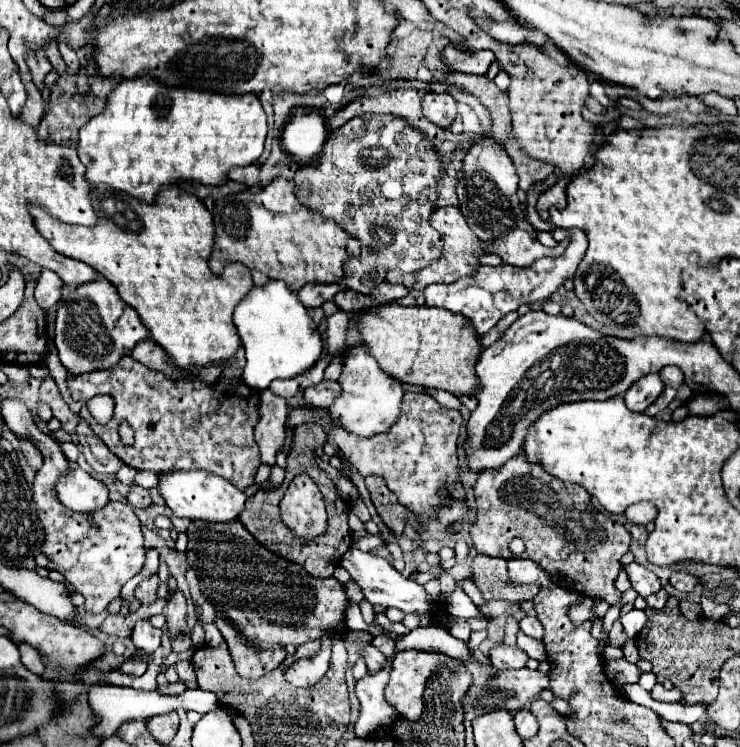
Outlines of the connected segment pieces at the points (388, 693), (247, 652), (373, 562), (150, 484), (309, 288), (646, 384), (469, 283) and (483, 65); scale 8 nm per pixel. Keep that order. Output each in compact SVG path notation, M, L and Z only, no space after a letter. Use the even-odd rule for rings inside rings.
M405 650L395 654L395 666L391 670L391 680L385 688L385 700L397 710L399 718L403 720L419 720L421 712L423 712L423 690L425 690L425 682L429 680L431 672L435 670L437 664L441 664L441 656L443 656L443 664L457 668L461 666L459 660L453 660L445 654L433 654L433 652L421 652L421 650Z
M215 614L215 626L223 634L235 668L243 678L261 678L263 674L275 670L287 654L283 646L273 646L267 650L247 646L247 642L239 638L239 632L231 626L231 622L227 622L227 618L223 618L223 614Z
M349 548L343 558L339 560L339 564L349 572L351 580L361 588L365 600L373 606L395 606L401 608L407 614L427 614L435 610L435 602L433 598L425 592L423 586L419 586L415 580L409 580L405 576L401 576L385 558L381 556L373 556L373 554L365 554L357 548Z
M137 472L137 476L133 478L133 484L143 486L143 488L155 488L157 486L157 474L153 474L153 472Z
M339 282L339 284L307 284L297 292L297 296L305 304L305 308L311 310L311 308L319 308L327 300L333 300L333 296L341 288L345 288L343 282Z
M647 374L645 378L637 380L627 392L625 392L625 402L627 408L633 412L643 412L647 406L651 406L657 396L663 392L665 384L659 378L659 374Z
M555 228L551 232L557 242L569 240L567 250L559 258L539 258L539 262L533 262L527 268L517 268L509 264L499 264L499 266L479 266L473 276L459 278L459 282L453 284L433 284L423 290L425 302L429 306L445 308L449 312L461 314L469 318L471 326L475 332L481 336L489 332L497 320L501 320L505 314L515 312L521 304L531 304L531 302L543 302L549 300L549 296L567 280L575 276L577 266L581 264L585 252L587 252L587 236L581 230L564 230Z
M447 46L443 50L443 60L455 72L483 76L483 74L487 74L489 66L493 64L495 54L489 52L489 50L471 52L471 50L461 50L461 48L455 48L455 46Z

